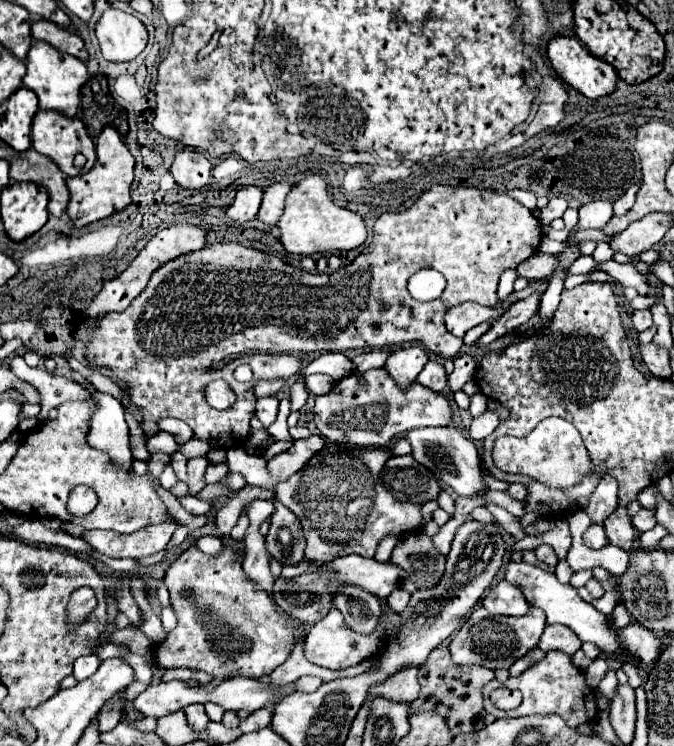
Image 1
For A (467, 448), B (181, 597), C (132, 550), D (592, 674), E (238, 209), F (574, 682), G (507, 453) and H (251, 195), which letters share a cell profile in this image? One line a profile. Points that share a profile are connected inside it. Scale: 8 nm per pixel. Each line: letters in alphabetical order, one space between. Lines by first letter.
A
B
C
D
E H
F
G

